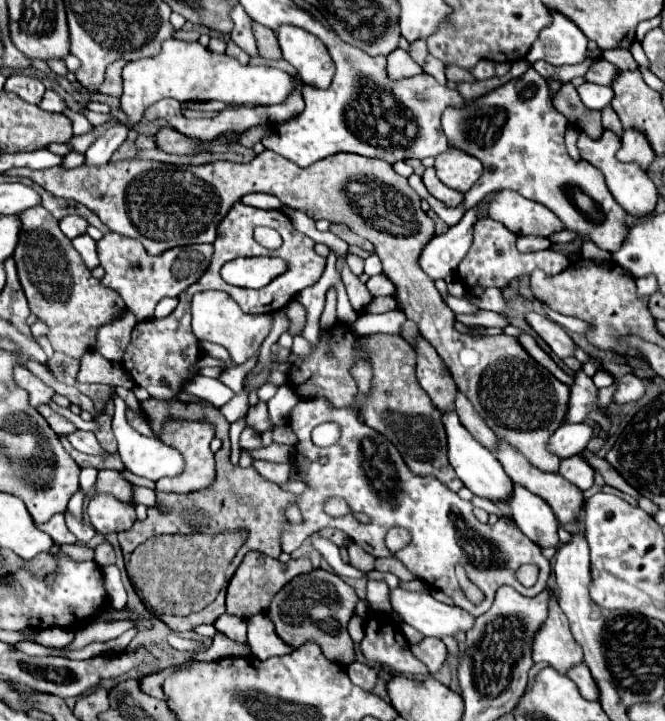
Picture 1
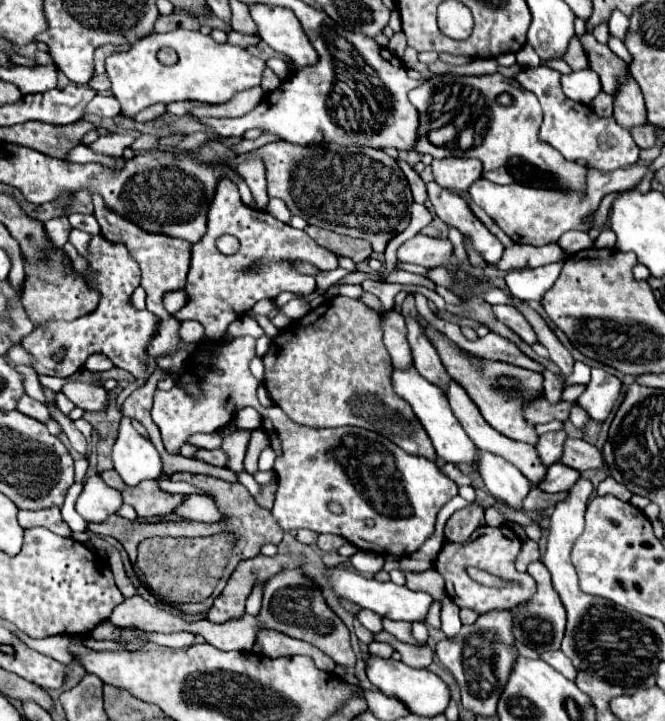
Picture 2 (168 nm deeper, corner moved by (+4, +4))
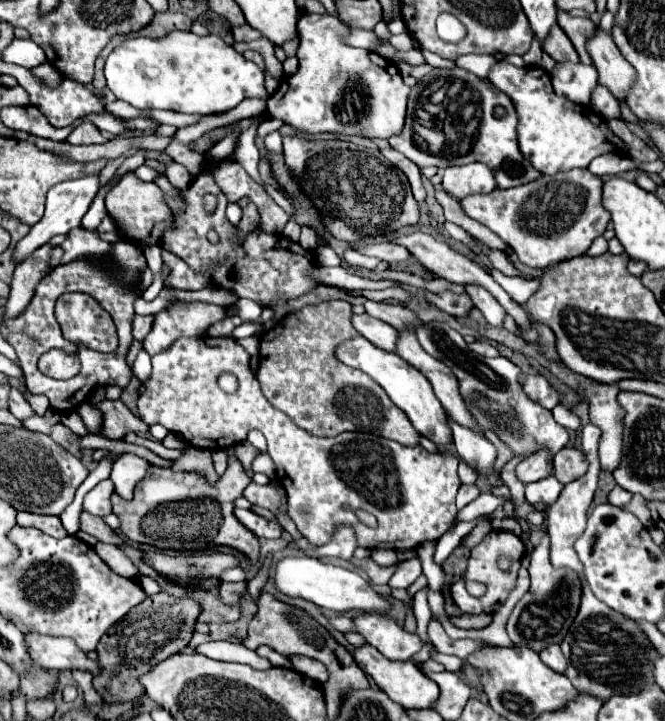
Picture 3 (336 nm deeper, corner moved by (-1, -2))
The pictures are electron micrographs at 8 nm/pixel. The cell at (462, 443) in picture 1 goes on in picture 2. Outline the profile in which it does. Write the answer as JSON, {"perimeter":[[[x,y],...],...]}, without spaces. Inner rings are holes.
{"perimeter":[[[413,365],[407,367],[407,369],[393,367],[391,383],[393,383],[393,391],[411,405],[411,409],[417,415],[419,423],[427,431],[433,447],[437,449],[437,455],[443,457],[445,461],[453,463],[453,465],[459,465],[459,463],[473,465],[473,457],[477,457],[477,447],[473,445],[473,441],[469,441],[469,435],[455,421],[451,409],[449,409],[449,403],[443,397],[445,393],[441,389],[437,389],[433,383],[429,383],[427,379],[423,379]]]}

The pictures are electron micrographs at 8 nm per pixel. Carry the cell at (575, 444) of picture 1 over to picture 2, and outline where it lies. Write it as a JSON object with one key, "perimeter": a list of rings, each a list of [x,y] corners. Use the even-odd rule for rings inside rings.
{"perimeter":[[[555,431],[555,433],[545,433],[539,437],[535,449],[539,453],[539,459],[543,465],[553,465],[561,459],[563,453],[563,441],[567,439],[565,431]]]}

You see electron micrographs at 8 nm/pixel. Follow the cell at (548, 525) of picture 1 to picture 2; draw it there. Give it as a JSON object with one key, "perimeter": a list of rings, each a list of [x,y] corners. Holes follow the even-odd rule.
{"perimeter":[[[477,451],[475,471],[481,475],[487,491],[495,499],[505,501],[509,507],[521,509],[523,499],[531,491],[531,483],[515,465],[489,451]]]}

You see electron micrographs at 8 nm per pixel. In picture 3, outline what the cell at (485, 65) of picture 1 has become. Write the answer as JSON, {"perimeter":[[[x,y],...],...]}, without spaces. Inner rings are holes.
{"perimeter":[[[422,51],[422,53],[424,53],[424,57],[426,57],[426,63],[432,65],[432,67],[454,67],[454,65],[456,65],[454,61],[442,59],[442,57],[436,55],[436,53],[430,53],[430,51]]]}

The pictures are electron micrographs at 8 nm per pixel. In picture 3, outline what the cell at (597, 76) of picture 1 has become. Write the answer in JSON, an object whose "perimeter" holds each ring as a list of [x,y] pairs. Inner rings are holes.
{"perimeter":[[[558,25],[552,27],[548,39],[544,41],[544,51],[546,51],[554,61],[558,61],[558,63],[562,63],[562,61],[580,63],[574,45],[570,43],[570,39],[566,37],[566,33],[564,33]]]}

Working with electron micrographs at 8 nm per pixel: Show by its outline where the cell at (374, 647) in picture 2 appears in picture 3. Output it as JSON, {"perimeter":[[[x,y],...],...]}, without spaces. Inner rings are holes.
{"perimeter":[[[362,613],[354,621],[358,625],[360,635],[364,635],[370,645],[374,645],[384,657],[392,661],[410,659],[424,647],[422,639],[418,639],[416,633],[406,633],[388,615]]]}

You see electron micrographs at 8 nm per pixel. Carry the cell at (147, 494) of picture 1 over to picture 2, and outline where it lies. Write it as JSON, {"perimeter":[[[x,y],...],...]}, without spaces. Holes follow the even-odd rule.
{"perimeter":[[[187,495],[185,505],[179,509],[179,517],[191,519],[191,521],[205,521],[205,523],[217,523],[221,517],[221,511],[217,503],[203,495]]]}

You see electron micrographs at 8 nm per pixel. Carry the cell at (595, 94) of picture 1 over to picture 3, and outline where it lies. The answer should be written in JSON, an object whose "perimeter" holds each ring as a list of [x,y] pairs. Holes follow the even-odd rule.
{"perimeter":[[[556,63],[550,77],[556,95],[578,105],[590,105],[590,95],[598,85],[596,67],[582,63]]]}

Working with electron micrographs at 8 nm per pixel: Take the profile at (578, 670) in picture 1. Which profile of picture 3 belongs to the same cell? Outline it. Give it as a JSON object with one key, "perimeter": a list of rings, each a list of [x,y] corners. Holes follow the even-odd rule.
{"perimeter":[[[550,645],[550,647],[542,649],[540,651],[540,659],[544,661],[544,665],[552,667],[556,673],[564,673],[566,667],[568,667],[568,661],[564,659],[564,655],[562,655],[558,645]]]}

